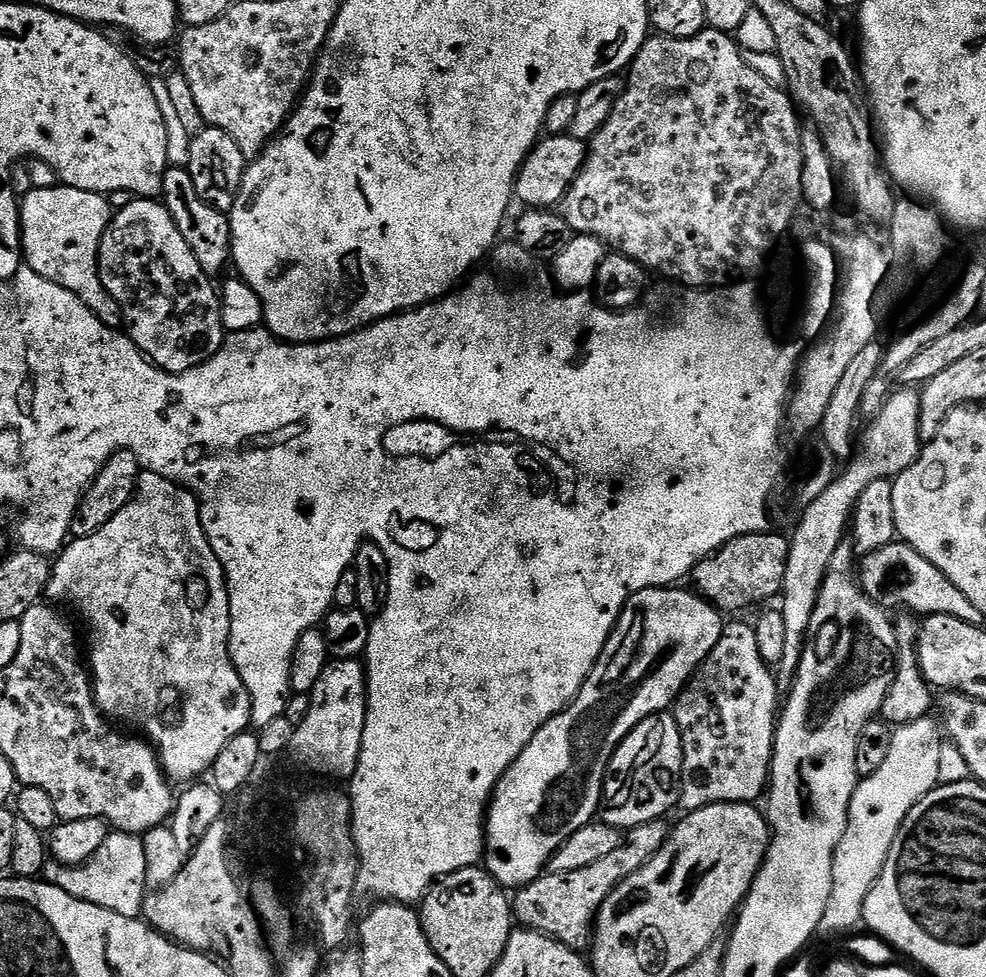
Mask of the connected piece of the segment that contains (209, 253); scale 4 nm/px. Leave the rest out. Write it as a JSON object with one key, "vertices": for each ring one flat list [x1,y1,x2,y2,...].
{"vertices":[[172,166,165,172,162,203,174,218,178,230,182,230,182,238,186,238,194,258,198,258,198,266,202,266,206,275,219,277,219,272,229,267,232,258,232,226,229,217,221,209,204,201,184,166]]}

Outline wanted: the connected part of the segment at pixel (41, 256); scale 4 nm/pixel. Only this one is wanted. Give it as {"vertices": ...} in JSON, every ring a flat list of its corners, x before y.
{"vertices":[[36,186,19,201,21,228,19,239,22,241,22,260,42,278,70,290,76,296,87,297,88,291,92,287,95,289,98,284,100,243,108,225,112,223,114,208,108,205,109,197,99,192,87,192,67,186,55,187]]}

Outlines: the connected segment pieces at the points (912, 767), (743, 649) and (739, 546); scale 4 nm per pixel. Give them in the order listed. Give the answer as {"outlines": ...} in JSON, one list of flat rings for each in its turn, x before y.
{"outlines":[[[931,715,924,716,921,720,916,720,913,724,901,724,893,731,892,741,890,742,890,754,886,758,885,764,878,770,874,770,874,774,863,777,857,783,854,790,854,798,850,802,850,814,848,815,848,825,846,826,846,834,842,834,842,842,838,842,836,847,836,853,834,854,834,862,832,863,832,893,830,894,830,902,826,906,824,911,824,923,825,929,829,928,832,932,844,932,847,928,852,928,857,923,858,925,864,918,864,903,866,898,870,894,870,890,874,886,876,879,882,874,882,870,886,866,886,858,890,854,890,846,894,842,894,838,898,834,898,830,902,826,902,822,906,818,906,814,910,814,910,810,914,810,914,806,920,801,926,794,930,794,936,789,937,784,941,783,942,776,940,776,940,736,942,740,942,732,936,729,936,724,932,721]],[[731,624,725,627,720,640,714,646,704,663,696,669,691,680,684,686,684,691,676,698,674,715,676,725,682,738,682,754,684,755,684,772,680,775,680,803,679,807,685,813,693,812,699,808,705,808,711,804,752,804,756,799,765,795,770,784,772,770,772,745,776,743,776,726,778,723,778,700,776,704,776,692,778,693,778,680,773,669,758,654,758,638,754,638,754,627,748,624]],[[773,530,751,532,723,544,712,556,705,558,694,573,695,591,721,614,752,608,763,600,781,595,786,578,789,537,779,536]]]}

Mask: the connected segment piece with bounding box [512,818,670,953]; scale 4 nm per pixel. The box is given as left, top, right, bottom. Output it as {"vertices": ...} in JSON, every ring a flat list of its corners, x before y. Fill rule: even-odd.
{"vertices":[[667,819,651,820,631,829,623,837,618,850,598,858,582,870,570,870,570,874,541,874,534,882,519,889,512,900,514,920,521,929,540,932,559,944,565,944,575,952,583,953,589,947,596,915,610,893,630,874,634,874,668,841,670,824]]}

